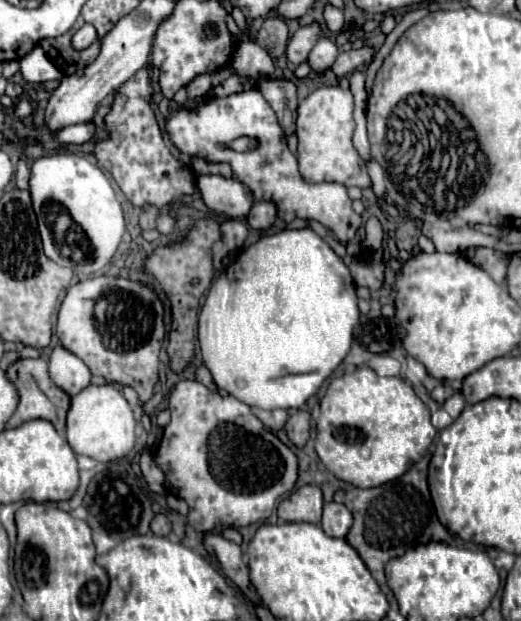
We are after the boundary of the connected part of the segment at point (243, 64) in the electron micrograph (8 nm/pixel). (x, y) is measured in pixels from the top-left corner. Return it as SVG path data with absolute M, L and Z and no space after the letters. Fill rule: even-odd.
M243 41L233 53L233 69L247 73L249 77L275 77L275 65L265 49L259 49L255 41Z

